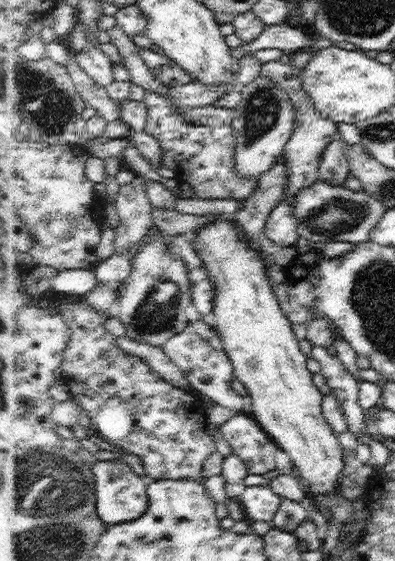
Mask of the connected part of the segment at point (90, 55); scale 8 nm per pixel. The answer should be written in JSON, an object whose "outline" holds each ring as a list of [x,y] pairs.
{"outline":[[[94,45],[89,50],[79,52],[76,58],[80,66],[95,79],[97,84],[108,87],[115,82],[113,59],[101,46]]]}

